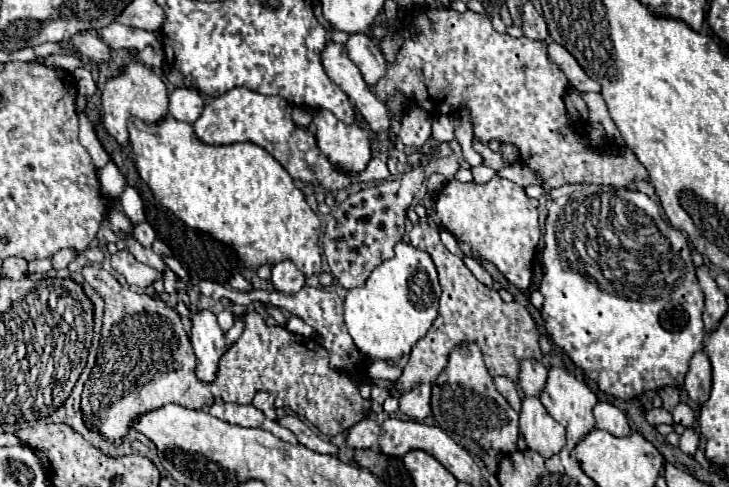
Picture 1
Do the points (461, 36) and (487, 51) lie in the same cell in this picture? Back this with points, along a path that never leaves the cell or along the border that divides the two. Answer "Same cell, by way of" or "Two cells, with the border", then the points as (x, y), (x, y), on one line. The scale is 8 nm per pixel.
Same cell, by way of (476, 49)

